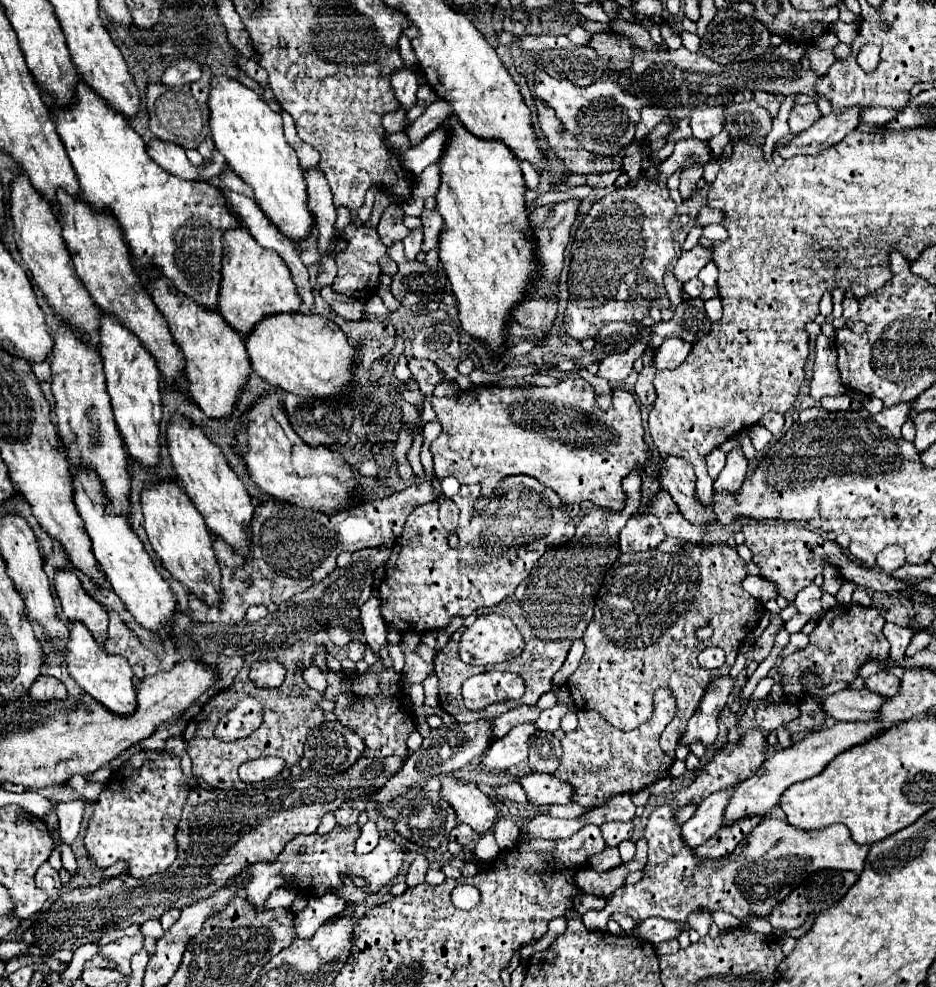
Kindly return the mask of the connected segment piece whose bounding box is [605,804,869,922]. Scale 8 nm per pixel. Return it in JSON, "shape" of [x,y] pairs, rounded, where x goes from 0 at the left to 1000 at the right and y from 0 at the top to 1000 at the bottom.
{"shape":[[[708,815],[700,819],[693,827],[691,839],[689,839],[689,849],[693,853],[693,871],[691,871],[691,881],[687,881],[687,890],[681,896],[670,896],[651,910],[646,922],[651,926],[663,924],[674,928],[678,934],[685,934],[687,930],[693,928],[704,928],[704,930],[715,930],[719,934],[732,934],[736,924],[743,924],[745,920],[753,918],[755,922],[772,922],[783,926],[785,930],[800,930],[800,926],[822,926],[830,914],[834,914],[845,900],[851,894],[845,894],[841,886],[849,881],[858,881],[858,875],[862,883],[869,881],[879,881],[879,879],[890,879],[890,881],[911,881],[920,883],[924,869],[928,865],[928,857],[918,857],[916,853],[909,853],[909,843],[901,835],[890,835],[879,841],[849,841],[849,837],[843,837],[841,831],[832,829],[815,829],[800,845],[800,853],[790,869],[777,869],[768,873],[760,871],[749,871],[743,869],[740,863],[730,855],[728,845],[725,845],[725,835],[719,833],[719,821],[717,817]]]}

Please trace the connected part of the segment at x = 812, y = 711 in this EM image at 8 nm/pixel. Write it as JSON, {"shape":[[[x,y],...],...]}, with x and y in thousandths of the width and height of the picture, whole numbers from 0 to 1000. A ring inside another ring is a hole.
{"shape":[[[860,705],[854,713],[856,717],[856,725],[841,732],[841,740],[847,744],[847,742],[858,742],[858,740],[871,740],[871,738],[877,738],[879,736],[879,719],[875,715],[875,711],[869,707],[869,705]]]}

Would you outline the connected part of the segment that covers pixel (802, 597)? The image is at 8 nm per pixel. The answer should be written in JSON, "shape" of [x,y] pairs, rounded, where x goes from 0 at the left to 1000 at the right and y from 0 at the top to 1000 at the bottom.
{"shape":[[[866,592],[866,594],[858,596],[858,598],[849,604],[847,612],[851,614],[851,620],[854,620],[854,622],[875,624],[875,622],[879,620],[879,614],[877,614],[877,598],[875,598],[871,592]]]}

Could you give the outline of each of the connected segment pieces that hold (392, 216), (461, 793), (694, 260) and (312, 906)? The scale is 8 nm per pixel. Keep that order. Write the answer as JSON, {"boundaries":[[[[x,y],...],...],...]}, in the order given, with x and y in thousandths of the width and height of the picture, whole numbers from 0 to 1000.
{"boundaries":[[[[422,207],[413,209],[413,211],[409,213],[409,219],[407,219],[405,227],[403,227],[403,237],[405,237],[405,241],[407,241],[413,249],[418,249],[422,243],[433,241],[437,235],[439,235],[439,233],[431,227],[431,213],[428,213],[426,209],[422,209]]],[[[471,786],[471,809],[486,821],[488,831],[501,835],[507,843],[520,843],[531,827],[522,806],[518,806],[507,792],[495,792],[486,786]]],[[[740,249],[738,253],[730,253],[723,261],[723,267],[721,267],[721,282],[725,286],[734,286],[738,282],[743,282],[747,278],[747,274],[762,263],[762,251],[755,251],[755,249]]],[[[356,906],[345,908],[345,910],[332,910],[330,918],[315,928],[317,950],[332,950],[332,946],[337,946],[337,942],[341,942],[341,938],[349,930],[364,926],[366,920],[369,920],[369,912]]]]}

